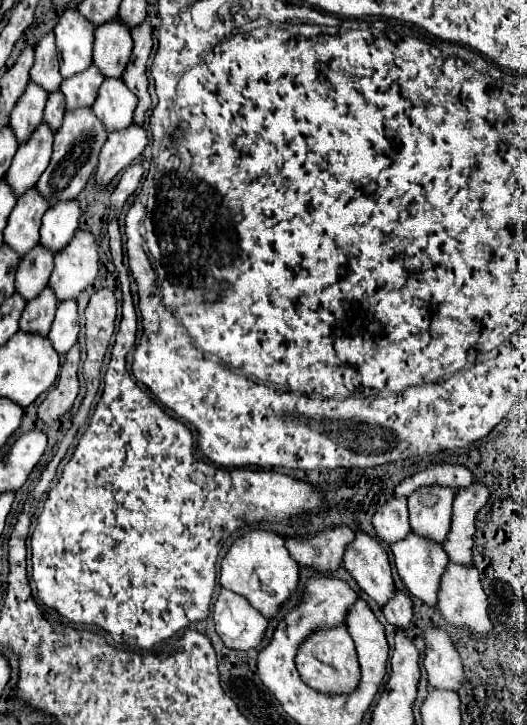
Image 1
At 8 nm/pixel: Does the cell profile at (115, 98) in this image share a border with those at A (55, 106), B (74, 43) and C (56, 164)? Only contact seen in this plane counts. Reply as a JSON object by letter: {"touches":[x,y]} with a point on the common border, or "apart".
{"A":"apart","B":"apart","C":{"touches":[99,119]}}

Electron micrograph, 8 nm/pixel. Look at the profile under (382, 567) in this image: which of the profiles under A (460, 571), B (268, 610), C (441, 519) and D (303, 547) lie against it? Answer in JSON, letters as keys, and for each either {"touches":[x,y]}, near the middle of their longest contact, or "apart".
{"A":"apart","B":"apart","C":"apart","D":{"touches":[346,547]}}

